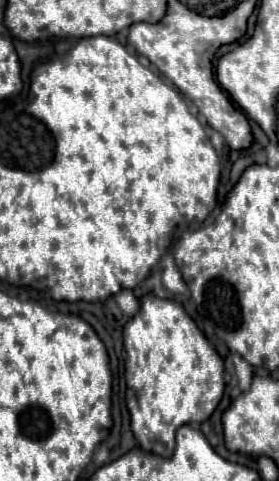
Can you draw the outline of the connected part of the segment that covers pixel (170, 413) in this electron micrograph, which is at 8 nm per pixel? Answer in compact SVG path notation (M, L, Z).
M147 294L141 302L141 310L135 318L131 318L123 330L123 342L127 352L125 364L125 380L127 380L127 406L131 412L131 430L139 442L139 446L147 452L159 454L163 458L171 458L175 452L175 434L181 426L193 422L205 422L211 418L215 408L219 406L225 380L223 380L223 360L215 352L215 348L207 342L203 332L191 320L191 316L183 310L181 304L173 300L161 300L153 294Z

